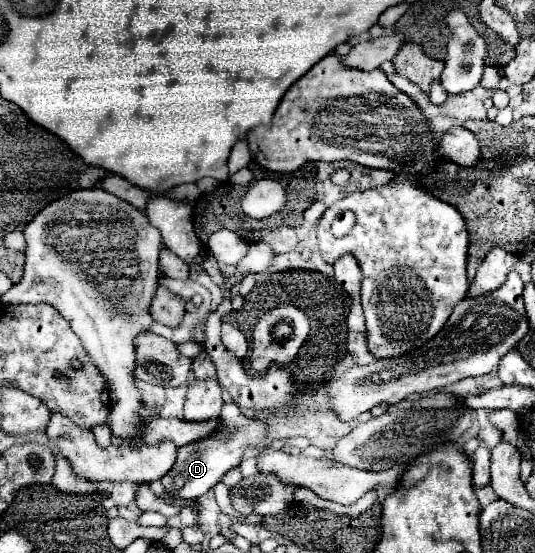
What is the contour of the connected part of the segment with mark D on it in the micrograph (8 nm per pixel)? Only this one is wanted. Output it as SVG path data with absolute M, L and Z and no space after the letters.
M224 403L220 417L222 417L224 427L220 427L220 431L216 435L212 435L212 437L208 437L204 441L180 447L174 467L168 471L168 475L164 475L160 479L168 497L174 497L174 499L198 499L208 489L212 489L222 479L222 475L226 471L240 465L242 457L246 455L246 449L254 447L260 441L260 435L266 433L264 425L246 421L242 411L234 403Z

